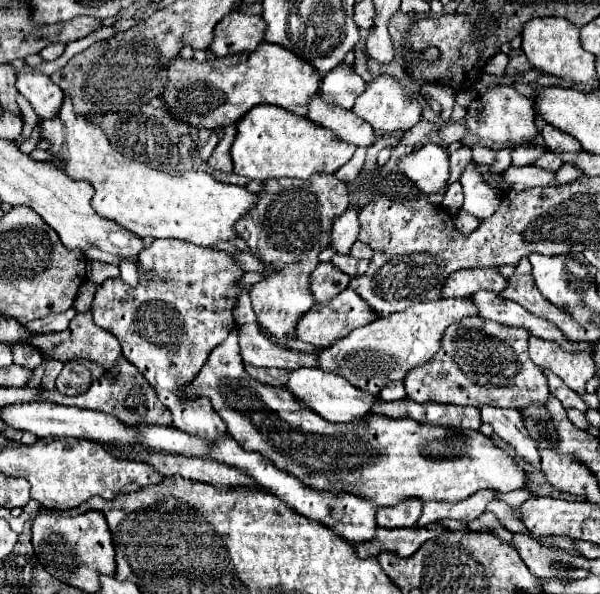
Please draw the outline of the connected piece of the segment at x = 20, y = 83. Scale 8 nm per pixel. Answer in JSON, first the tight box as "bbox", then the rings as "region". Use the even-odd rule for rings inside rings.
{"bbox":[17,71,63,119],"region":[[[31,71],[31,73],[17,73],[17,91],[33,105],[37,117],[51,119],[57,115],[63,99],[61,87],[57,87],[49,75]]]}

